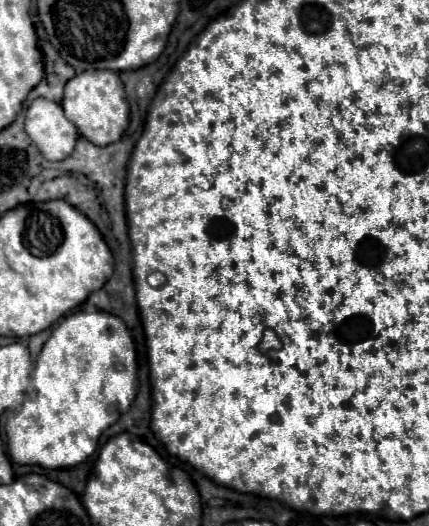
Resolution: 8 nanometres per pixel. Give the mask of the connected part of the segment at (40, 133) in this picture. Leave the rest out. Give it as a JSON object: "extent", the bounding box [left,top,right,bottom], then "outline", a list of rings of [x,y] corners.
{"extent":[26,99,78,161],"outline":[[[34,99],[26,111],[26,133],[48,161],[66,159],[76,145],[78,129],[64,117],[58,103]]]}

